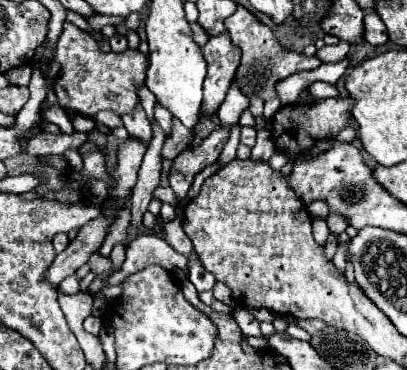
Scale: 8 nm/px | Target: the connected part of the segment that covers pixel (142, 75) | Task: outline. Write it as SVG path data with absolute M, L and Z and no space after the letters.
M66 22L64 32L54 50L54 60L60 64L62 74L54 82L54 92L62 108L74 110L82 116L94 118L100 110L116 110L120 116L136 108L138 94L136 86L146 80L146 56L138 50L126 50L122 54L100 52L98 42L84 30Z

